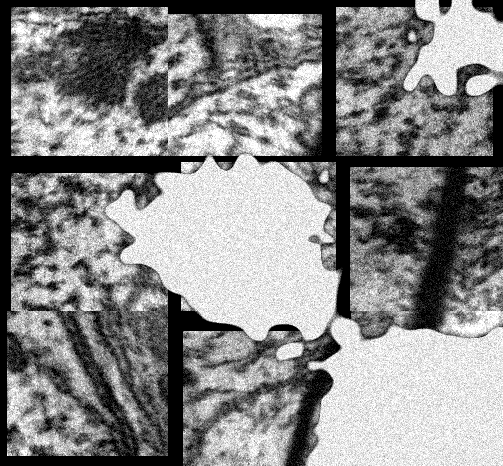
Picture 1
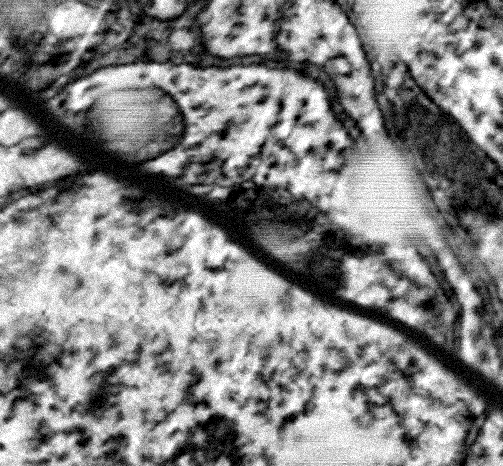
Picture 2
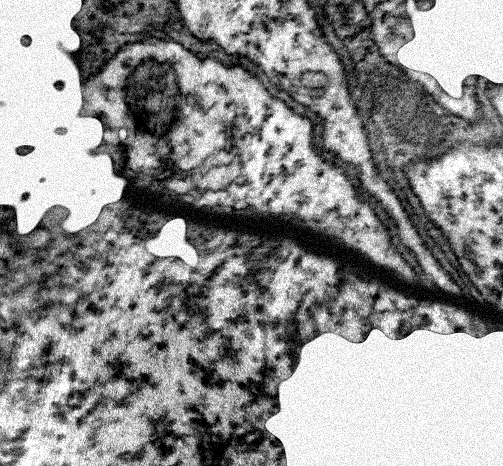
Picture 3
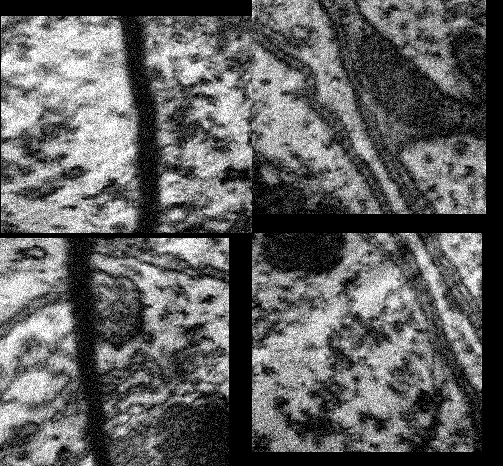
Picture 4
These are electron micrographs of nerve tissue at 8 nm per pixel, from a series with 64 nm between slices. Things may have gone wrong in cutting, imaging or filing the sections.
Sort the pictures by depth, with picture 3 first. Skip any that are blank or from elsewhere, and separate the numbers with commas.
3, 4, 2, 1

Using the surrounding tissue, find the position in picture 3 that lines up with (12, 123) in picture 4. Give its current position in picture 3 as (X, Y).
(3, 307)

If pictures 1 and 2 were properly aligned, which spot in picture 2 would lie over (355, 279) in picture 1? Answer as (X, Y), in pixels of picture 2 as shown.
(0, 416)

